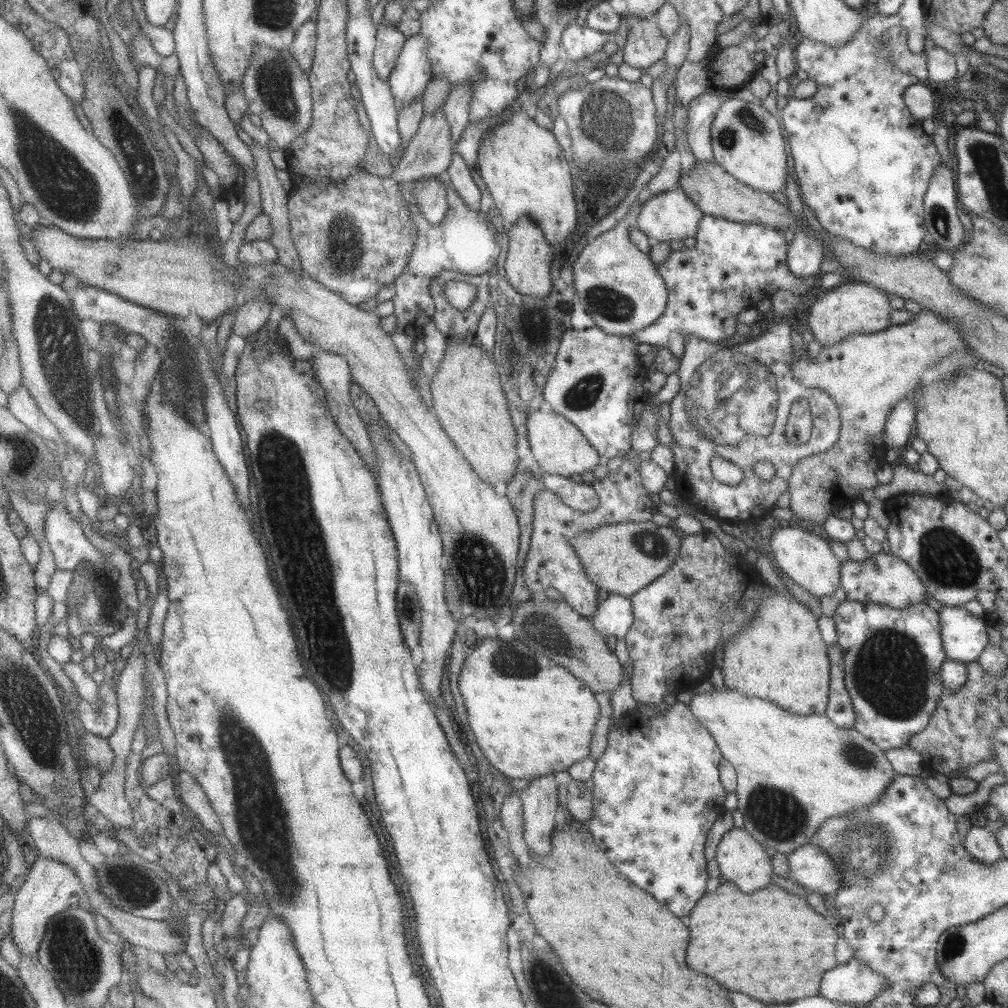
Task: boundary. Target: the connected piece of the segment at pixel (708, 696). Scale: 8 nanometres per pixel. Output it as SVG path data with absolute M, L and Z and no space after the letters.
M729 687L714 689L709 693L696 693L689 702L689 712L703 726L711 735L711 739L715 741L715 745L719 748L722 759L732 764L736 773L736 790L734 791L737 797L736 809L742 814L743 826L742 829L746 830L757 842L763 847L769 847L775 852L781 852L785 856L789 852L795 851L795 848L809 844L811 834L817 830L817 826L829 818L829 816L837 816L843 814L847 810L857 810L866 807L870 802L873 802L893 780L895 776L894 770L891 768L890 762L885 757L885 751L880 750L875 744L871 743L863 735L856 732L854 728L839 728L827 717L819 715L797 715L783 711L779 705L773 704L765 699L757 697L750 697L742 692L730 689Z

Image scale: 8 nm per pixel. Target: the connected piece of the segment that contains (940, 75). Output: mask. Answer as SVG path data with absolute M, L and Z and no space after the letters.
M928 44L924 52L927 69L926 82L934 85L937 82L947 82L951 78L957 79L954 56L944 48Z

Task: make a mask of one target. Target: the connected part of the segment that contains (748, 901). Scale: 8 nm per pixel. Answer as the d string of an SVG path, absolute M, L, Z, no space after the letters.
M725 881L715 891L705 893L689 914L689 946L685 962L689 968L703 972L729 990L747 994L765 1004L790 1003L800 998L817 996L819 980L825 970L835 966L833 944L837 940L833 928L815 914L805 899L769 883L758 891L744 893L735 884Z

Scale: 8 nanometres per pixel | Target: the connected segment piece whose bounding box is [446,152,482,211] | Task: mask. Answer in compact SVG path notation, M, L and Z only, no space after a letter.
M459 153L454 154L453 162L446 174L453 188L463 197L463 200L476 211L481 211L482 190L475 182L472 170Z

